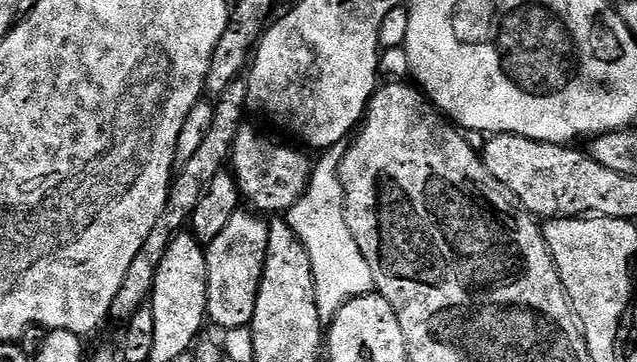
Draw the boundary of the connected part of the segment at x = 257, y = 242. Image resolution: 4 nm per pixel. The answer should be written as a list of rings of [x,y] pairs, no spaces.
[[[239,209],[231,217],[231,222],[223,229],[223,233],[219,233],[219,237],[215,237],[215,241],[211,241],[204,248],[207,273],[207,319],[210,324],[213,322],[215,326],[221,327],[222,332],[250,326],[263,277],[264,261],[267,259],[268,231],[269,223],[264,218],[248,210]]]

